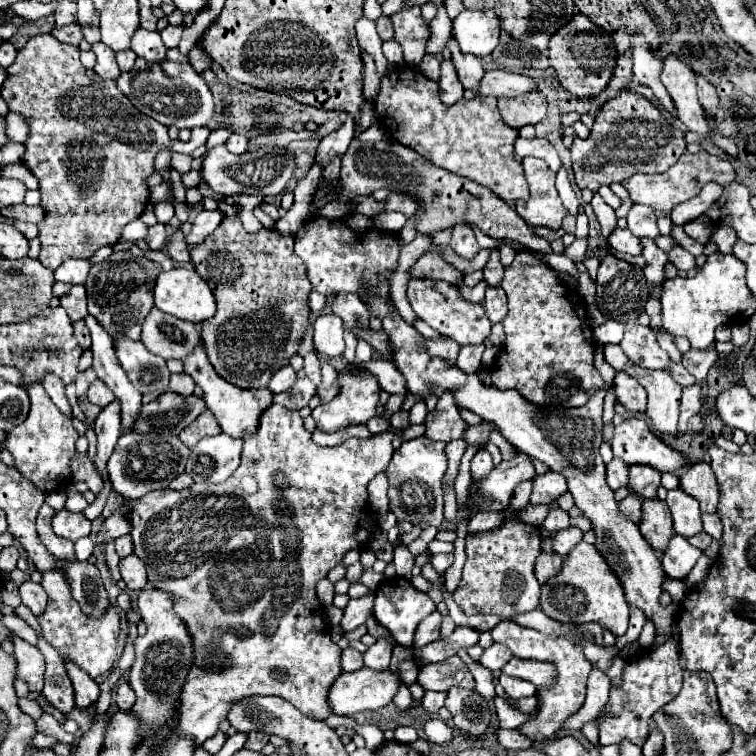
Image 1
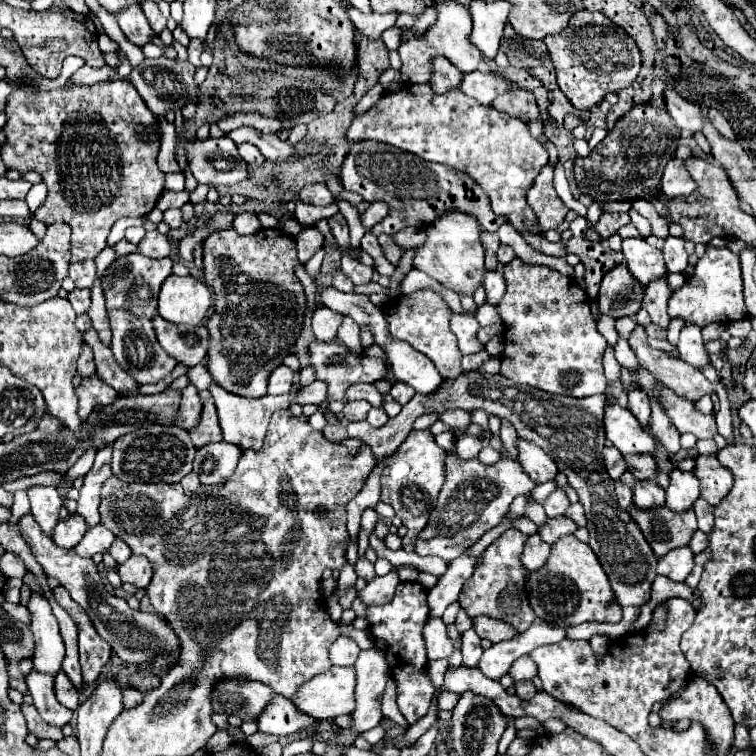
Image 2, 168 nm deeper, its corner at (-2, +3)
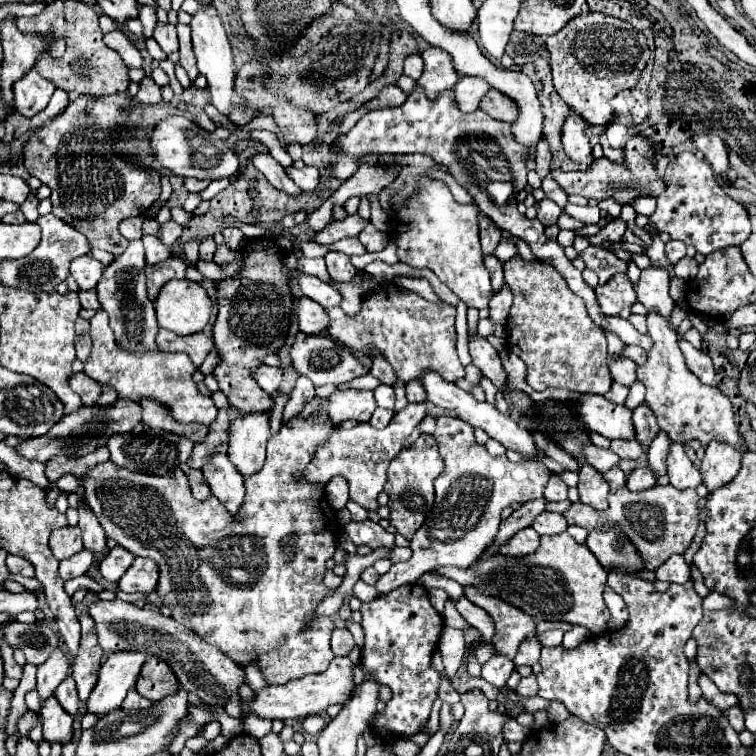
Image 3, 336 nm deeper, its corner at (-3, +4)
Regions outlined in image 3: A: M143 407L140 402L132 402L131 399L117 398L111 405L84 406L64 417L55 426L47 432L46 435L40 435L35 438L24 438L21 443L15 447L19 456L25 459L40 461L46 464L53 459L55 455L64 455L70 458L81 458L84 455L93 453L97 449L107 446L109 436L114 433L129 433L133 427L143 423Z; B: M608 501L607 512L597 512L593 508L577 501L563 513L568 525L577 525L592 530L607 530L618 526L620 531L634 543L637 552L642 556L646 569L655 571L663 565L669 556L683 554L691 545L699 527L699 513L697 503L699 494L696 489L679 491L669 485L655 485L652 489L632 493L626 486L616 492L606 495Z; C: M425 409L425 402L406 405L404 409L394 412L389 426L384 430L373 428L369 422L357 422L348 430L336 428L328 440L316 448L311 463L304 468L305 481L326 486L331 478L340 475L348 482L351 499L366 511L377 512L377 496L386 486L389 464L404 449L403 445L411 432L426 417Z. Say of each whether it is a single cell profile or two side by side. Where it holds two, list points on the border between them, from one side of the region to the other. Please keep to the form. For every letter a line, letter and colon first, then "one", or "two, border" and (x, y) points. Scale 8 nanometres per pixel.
A: one
B: one
C: one

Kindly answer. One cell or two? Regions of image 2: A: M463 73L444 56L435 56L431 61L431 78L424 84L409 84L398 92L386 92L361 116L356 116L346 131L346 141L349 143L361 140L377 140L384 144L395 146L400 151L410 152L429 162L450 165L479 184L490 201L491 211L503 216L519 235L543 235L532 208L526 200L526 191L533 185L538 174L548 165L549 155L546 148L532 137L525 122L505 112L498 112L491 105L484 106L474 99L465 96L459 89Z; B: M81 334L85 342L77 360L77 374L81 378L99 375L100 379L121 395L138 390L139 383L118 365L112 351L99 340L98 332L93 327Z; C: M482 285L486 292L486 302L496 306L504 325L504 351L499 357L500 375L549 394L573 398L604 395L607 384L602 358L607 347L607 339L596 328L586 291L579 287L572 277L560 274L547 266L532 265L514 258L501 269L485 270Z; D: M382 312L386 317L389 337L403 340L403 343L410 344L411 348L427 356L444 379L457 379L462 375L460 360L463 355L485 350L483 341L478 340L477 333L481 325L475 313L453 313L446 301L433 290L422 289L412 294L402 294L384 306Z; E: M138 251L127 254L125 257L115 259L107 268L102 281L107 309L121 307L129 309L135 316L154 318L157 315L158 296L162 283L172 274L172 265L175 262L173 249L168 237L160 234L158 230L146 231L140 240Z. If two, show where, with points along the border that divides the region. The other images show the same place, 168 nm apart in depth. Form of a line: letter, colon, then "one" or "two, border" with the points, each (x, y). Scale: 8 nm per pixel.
A: two, border (428, 81), (431, 89), (438, 94), (450, 88), (458, 88)
B: two, border (85, 345), (92, 350), (97, 374)
C: two, border (501, 269), (506, 286), (503, 296), (496, 306)
D: two, border (453, 313), (450, 317), (450, 328), (455, 335), (457, 348), (463, 354)
E: two, border (136, 251), (151, 258), (172, 256)

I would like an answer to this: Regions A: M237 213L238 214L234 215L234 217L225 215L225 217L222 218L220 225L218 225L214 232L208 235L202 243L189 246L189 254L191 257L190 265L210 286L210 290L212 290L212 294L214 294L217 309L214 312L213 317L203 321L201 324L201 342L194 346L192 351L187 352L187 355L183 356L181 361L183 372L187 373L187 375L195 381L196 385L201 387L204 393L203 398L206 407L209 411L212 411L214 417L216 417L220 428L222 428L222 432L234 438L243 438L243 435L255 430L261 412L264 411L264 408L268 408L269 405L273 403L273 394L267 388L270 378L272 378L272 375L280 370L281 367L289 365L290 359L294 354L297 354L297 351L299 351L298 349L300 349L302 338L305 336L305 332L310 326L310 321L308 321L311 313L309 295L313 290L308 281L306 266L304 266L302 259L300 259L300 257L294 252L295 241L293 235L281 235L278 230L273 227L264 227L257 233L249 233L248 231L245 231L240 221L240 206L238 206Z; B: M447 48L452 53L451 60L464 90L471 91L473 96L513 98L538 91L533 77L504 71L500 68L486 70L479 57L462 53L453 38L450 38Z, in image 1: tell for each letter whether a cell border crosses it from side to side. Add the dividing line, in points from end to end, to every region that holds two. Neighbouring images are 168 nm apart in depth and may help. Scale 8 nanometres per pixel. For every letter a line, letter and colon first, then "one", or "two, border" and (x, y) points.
A: two, border (202, 341), (209, 362), (225, 380), (242, 388), (266, 388)
B: two, border (485, 69), (478, 85), (478, 92), (481, 95)

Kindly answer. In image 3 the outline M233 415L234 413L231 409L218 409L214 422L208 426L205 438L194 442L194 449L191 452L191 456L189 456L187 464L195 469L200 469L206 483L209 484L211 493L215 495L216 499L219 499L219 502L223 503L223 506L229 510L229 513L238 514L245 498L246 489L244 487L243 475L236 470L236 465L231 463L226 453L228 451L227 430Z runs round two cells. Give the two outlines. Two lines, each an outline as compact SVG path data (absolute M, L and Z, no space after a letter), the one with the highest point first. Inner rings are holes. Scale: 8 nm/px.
M218 409L214 422L208 426L205 438L194 442L194 449L187 461L191 467L200 469L207 464L210 457L223 454L228 451L228 427L234 413L231 409Z
M227 453L213 455L200 471L216 499L223 503L229 513L238 514L246 489L243 475L236 470Z

